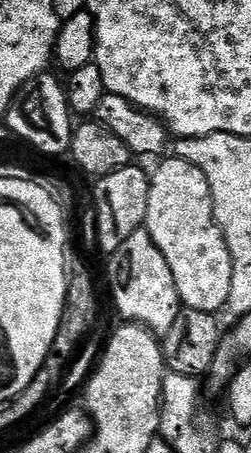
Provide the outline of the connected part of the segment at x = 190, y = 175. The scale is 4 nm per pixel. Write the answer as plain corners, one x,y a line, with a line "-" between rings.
166,157
159,163
162,164
150,175
144,230
150,234
160,253
164,253
168,269
172,269
181,306
221,312
232,289
232,257
226,238
214,220
208,177
204,177
196,165
177,157

